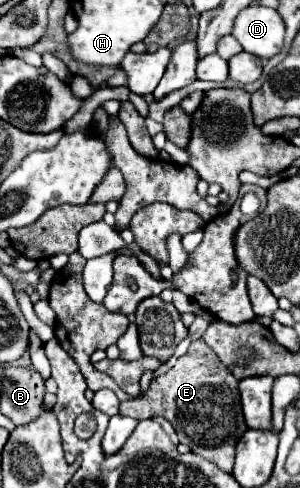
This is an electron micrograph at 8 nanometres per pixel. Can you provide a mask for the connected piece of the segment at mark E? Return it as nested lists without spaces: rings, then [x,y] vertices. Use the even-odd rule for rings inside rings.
[[[204,340],[192,342],[190,350],[178,358],[176,366],[150,384],[146,396],[122,402],[120,414],[136,420],[154,416],[168,418],[178,432],[180,444],[186,444],[194,454],[214,462],[224,472],[232,472],[236,442],[248,430],[240,406],[238,380]]]

